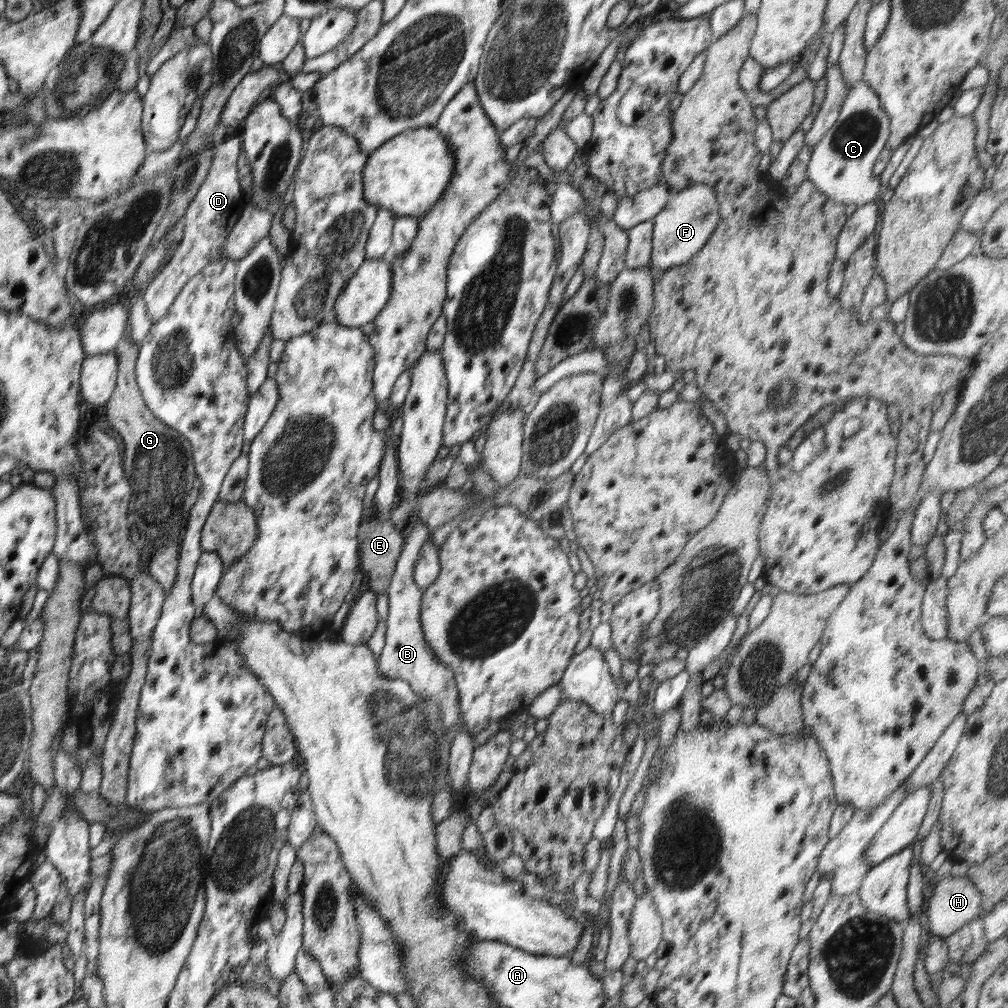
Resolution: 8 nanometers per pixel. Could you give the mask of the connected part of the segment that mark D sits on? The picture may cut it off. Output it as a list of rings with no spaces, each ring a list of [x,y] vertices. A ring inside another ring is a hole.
[[[239,135],[217,144],[208,175],[187,208],[182,241],[173,246],[171,259],[157,272],[141,295],[153,324],[169,311],[170,305],[188,280],[211,262],[223,258],[222,248],[225,247],[226,238],[248,204],[243,197],[236,164],[242,150],[242,136]]]

